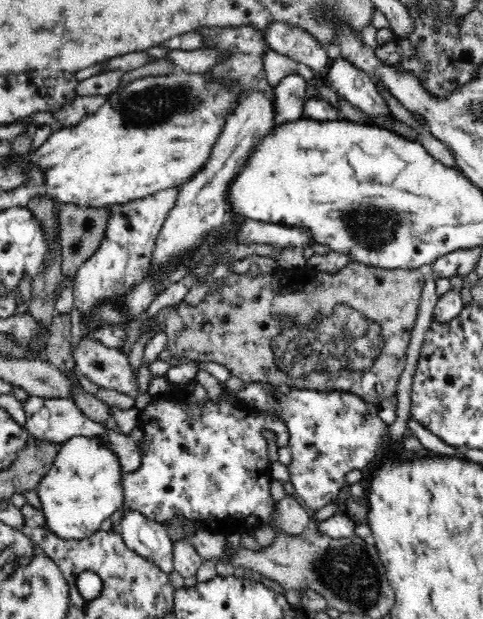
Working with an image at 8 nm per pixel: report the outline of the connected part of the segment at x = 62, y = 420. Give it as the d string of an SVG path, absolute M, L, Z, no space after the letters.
M30 395L24 403L24 415L26 415L26 429L28 433L32 435L32 439L36 443L64 443L68 439L72 439L74 435L100 435L104 437L108 443L112 443L112 449L114 453L120 457L120 463L124 467L124 473L136 473L140 467L142 467L142 451L138 447L138 443L144 439L144 431L138 427L132 431L130 437L122 435L122 433L116 433L116 431L110 431L106 429L102 423L90 419L72 399L44 399L44 397L36 397L36 395Z

